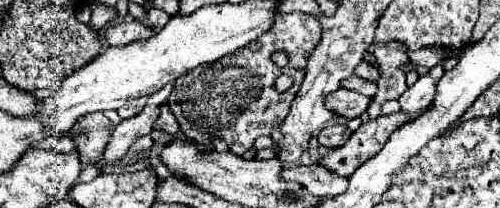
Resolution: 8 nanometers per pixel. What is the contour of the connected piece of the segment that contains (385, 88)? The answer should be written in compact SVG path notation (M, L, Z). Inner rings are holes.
M371 43L367 53L371 53L377 61L377 69L381 73L377 81L377 93L369 103L369 117L377 119L381 111L381 103L387 99L397 99L405 89L405 75L407 65L411 65L407 57L407 45L405 43Z

